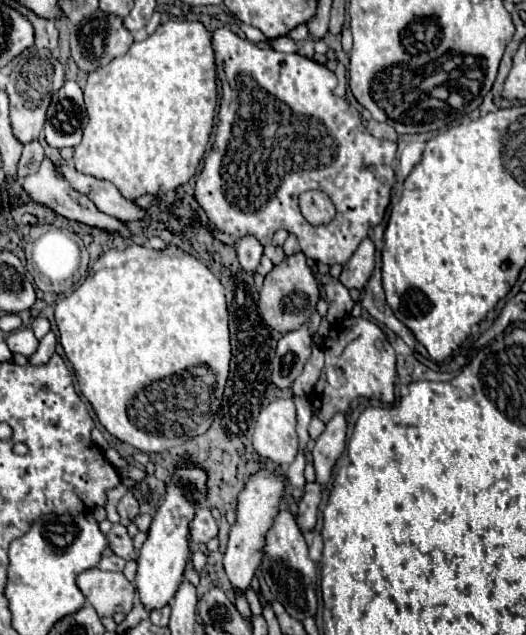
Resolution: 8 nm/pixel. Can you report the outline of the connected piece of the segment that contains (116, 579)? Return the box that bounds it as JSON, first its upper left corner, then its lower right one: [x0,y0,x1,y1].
[76,567,136,617]

